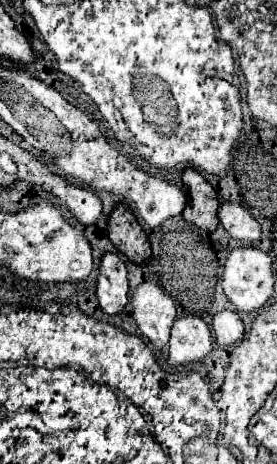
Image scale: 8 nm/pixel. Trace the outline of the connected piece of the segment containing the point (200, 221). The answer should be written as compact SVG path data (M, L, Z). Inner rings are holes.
M186 169L182 175L182 181L188 189L188 205L182 213L182 217L196 225L200 231L214 233L220 219L218 219L218 199L210 183L194 169Z

